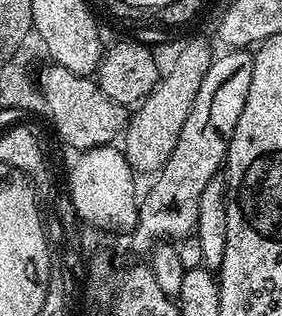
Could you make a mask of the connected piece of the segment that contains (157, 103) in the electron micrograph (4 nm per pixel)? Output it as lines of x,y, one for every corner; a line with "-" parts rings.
186,40
184,51
175,53
173,69
166,68
155,88
132,110
123,134
123,152
138,174
156,174
167,163
167,159
171,159
179,131
183,131
183,122
191,111
191,103
195,103
195,95
199,95
203,75
207,75
214,56
214,50
209,50
207,42

